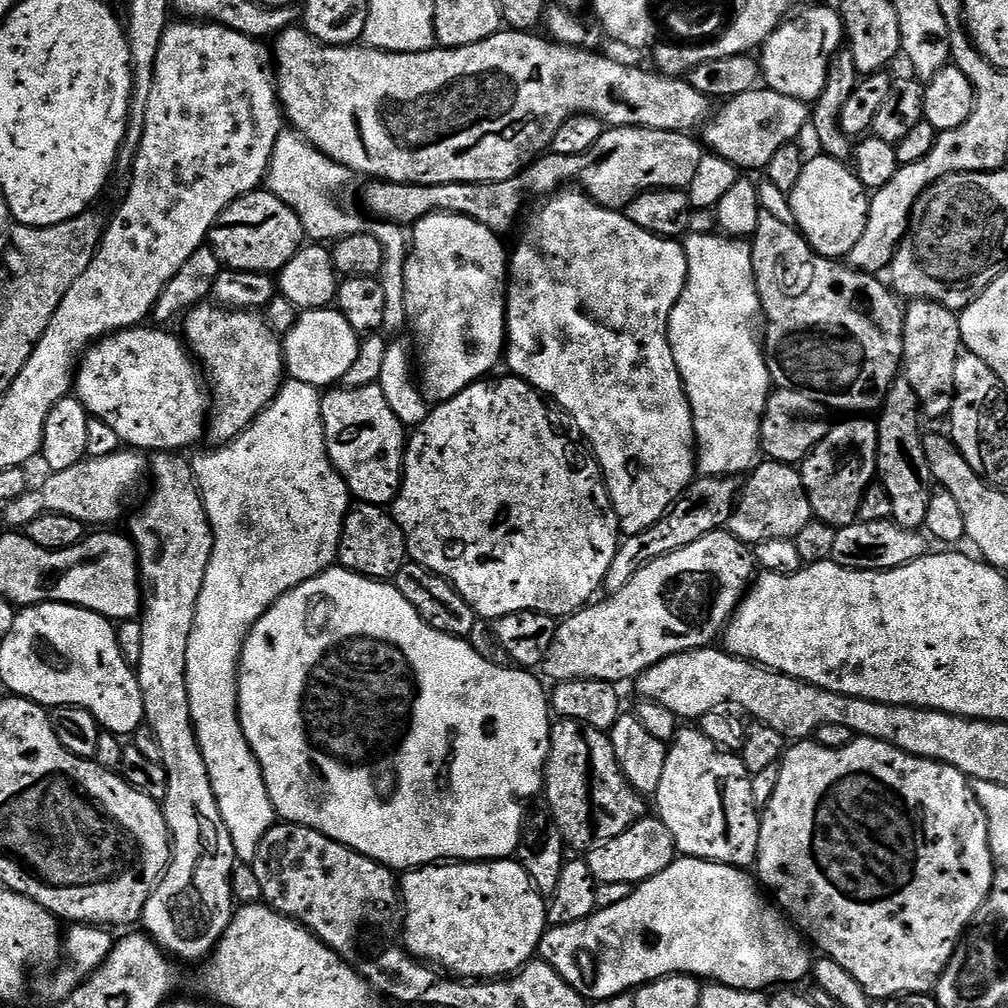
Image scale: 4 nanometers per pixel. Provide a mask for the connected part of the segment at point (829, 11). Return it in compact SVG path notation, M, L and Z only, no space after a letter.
M812 4L793 11L768 35L758 59L762 80L778 94L786 94L805 102L814 102L828 81L828 61L845 43L844 21L835 7Z

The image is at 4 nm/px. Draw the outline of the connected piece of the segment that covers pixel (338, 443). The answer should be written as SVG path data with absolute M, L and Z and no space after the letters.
M379 383L357 388L333 387L323 393L320 405L328 457L340 471L349 493L362 504L391 505L400 493L406 429L390 410Z

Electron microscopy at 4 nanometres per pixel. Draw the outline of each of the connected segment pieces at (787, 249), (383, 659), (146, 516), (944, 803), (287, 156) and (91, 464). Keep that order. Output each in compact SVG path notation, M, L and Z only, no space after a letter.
M761 211L758 218L756 231L750 237L752 246L752 261L754 262L754 278L760 295L760 306L763 319L768 319L768 340L766 336L766 355L768 357L768 369L772 375L772 383L776 388L789 388L806 393L814 398L825 409L841 408L844 414L872 414L883 405L892 388L893 382L898 379L902 372L904 362L904 308L901 301L894 295L891 287L884 284L875 275L866 272L857 272L855 268L840 260L827 260L824 256L818 255L804 236L793 225L786 222L778 222L774 214Z
M333 566L328 571L302 582L294 590L287 592L282 598L274 601L258 618L258 622L250 630L250 634L244 643L244 649L240 655L240 725L242 726L246 738L252 747L252 753L258 758L262 778L266 782L266 790L270 794L270 802L274 806L277 817L281 821L289 824L300 824L303 828L313 828L322 834L326 834L332 840L337 840L340 844L345 844L347 848L353 848L355 852L361 852L364 856L385 864L393 870L411 870L414 868L423 868L425 864L434 864L437 862L479 862L481 860L502 860L511 857L515 853L518 842L520 841L520 829L524 827L526 811L524 812L523 800L528 800L532 795L539 793L544 786L544 767L548 761L548 751L550 750L550 734L552 733L553 721L550 717L550 696L544 688L535 680L531 671L525 670L519 666L494 666L494 662L486 662L478 650L474 650L467 639L442 634L434 630L398 594L395 583L382 580L371 580L365 576L359 576L353 572L347 572L346 569Z
M154 452L150 456L150 476L154 480L154 495L146 511L132 522L130 539L136 546L136 559L140 562L140 586L142 589L142 654L134 671L142 690L142 706L147 727L154 730L158 742L162 742L162 758L168 775L166 798L162 802L168 833L172 835L172 861L164 876L156 883L156 889L144 907L143 931L162 951L177 961L203 961L211 956L216 943L230 926L234 915L232 873L238 867L234 842L226 822L222 822L222 810L218 810L218 798L210 786L210 774L206 770L206 758L198 746L196 731L190 714L190 694L186 690L186 646L190 646L190 630L194 626L198 594L206 578L206 566L214 546L210 518L206 514L196 475L192 473L192 460L180 452Z
M854 738L845 748L823 748L815 742L796 742L785 751L780 764L778 786L774 786L770 802L762 808L754 872L781 913L813 945L816 943L823 955L854 974L854 978L858 978L858 986L866 990L868 997L873 1001L883 1002L894 996L915 992L928 994L935 989L942 970L954 954L968 923L976 917L982 902L988 897L994 875L992 864L994 865L994 857L988 841L988 819L974 794L972 781L967 776L962 775L954 766L912 756L881 740Z
M285 130L278 134L278 142L274 142L274 154L268 167L266 188L282 202L286 202L286 206L290 206L294 214L298 214L304 227L304 235L309 241L335 242L363 232L366 228L363 218L358 213L351 212L348 208L340 208L339 202L335 200L348 176L350 177L350 170L346 166L319 152L299 132Z
M121 450L106 458L85 458L79 460L70 470L45 475L45 480L35 488L29 487L20 497L3 505L4 520L12 530L24 530L34 522L34 518L45 516L47 512L66 514L78 518L86 526L112 526L124 512L128 495L140 484L140 475L145 475L146 460L139 451Z

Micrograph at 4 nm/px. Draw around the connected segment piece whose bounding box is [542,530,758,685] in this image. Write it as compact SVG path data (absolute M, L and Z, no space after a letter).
M727 530L711 532L702 538L698 538L698 542L690 542L690 546L682 546L682 550L674 550L662 558L654 558L646 566L642 566L638 570L638 574L634 574L634 578L630 578L630 582L626 582L626 586L622 586L622 590L618 590L618 594L613 596L605 595L603 597L604 600L597 599L595 602L581 608L580 611L563 617L557 623L554 642L550 642L550 650L544 659L542 672L545 672L552 679L552 682L561 680L605 680L608 684L619 685L621 683L620 680L635 681L636 677L640 676L650 666L662 662L662 658L670 658L674 654L682 654L695 648L707 648L715 645L723 637L724 630L728 627L728 621L735 614L736 607L740 605L740 601L744 598L744 593L748 591L757 572L758 565L753 549L738 538L734 538L731 532Z

